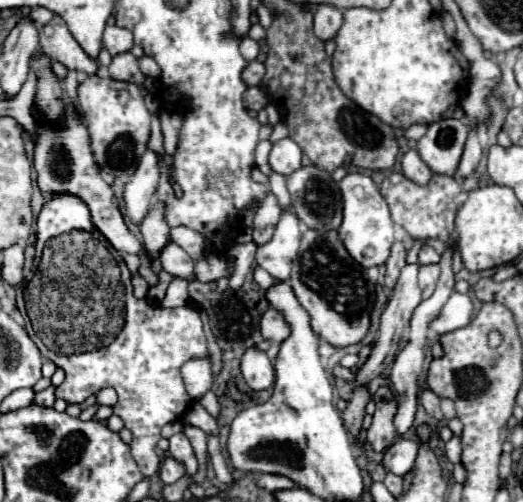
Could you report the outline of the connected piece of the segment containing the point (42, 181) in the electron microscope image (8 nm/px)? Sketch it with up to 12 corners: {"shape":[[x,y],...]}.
{"shape":[[75,103],[37,119],[33,165],[43,197],[75,195],[119,253],[145,259],[103,181]]}

